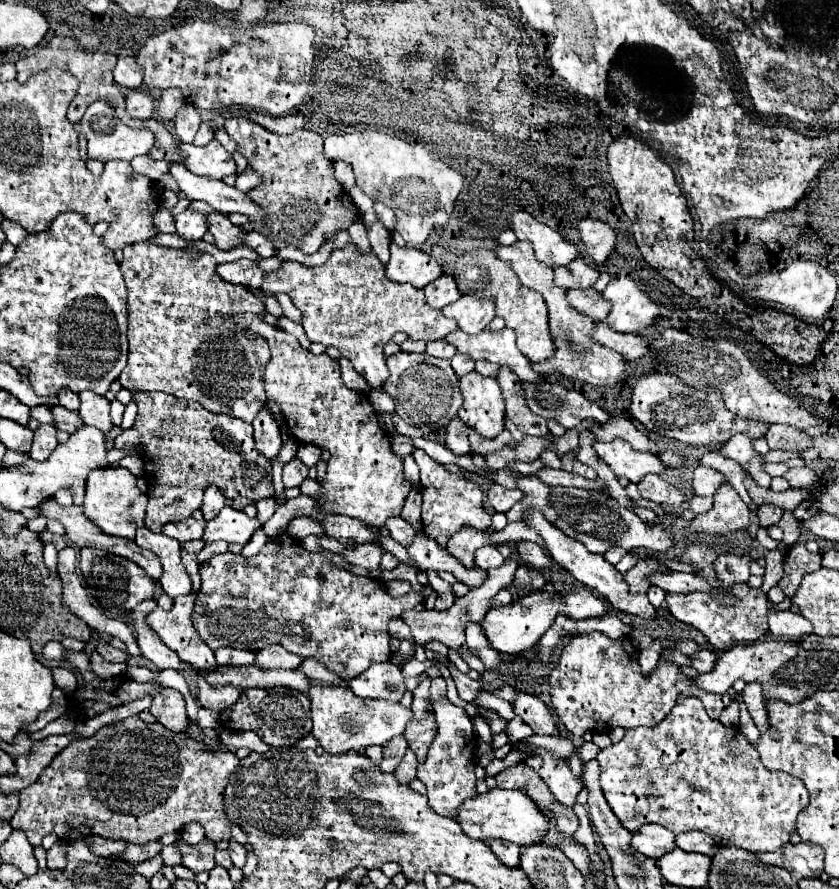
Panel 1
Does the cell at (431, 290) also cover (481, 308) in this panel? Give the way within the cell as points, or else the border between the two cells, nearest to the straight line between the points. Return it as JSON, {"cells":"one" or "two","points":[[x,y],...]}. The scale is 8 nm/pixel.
{"cells":"two","points":[[442,310],[447,305],[451,305],[451,303],[454,303],[455,301],[457,301],[457,299],[460,299],[462,297],[462,294]]}

